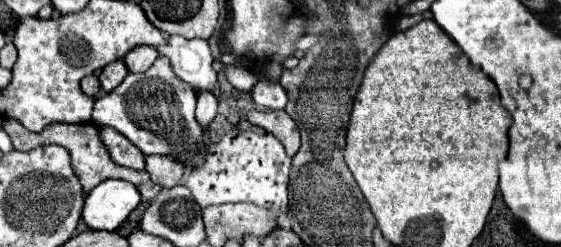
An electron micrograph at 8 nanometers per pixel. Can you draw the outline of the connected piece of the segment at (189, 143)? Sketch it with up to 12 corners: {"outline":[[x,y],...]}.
{"outline":[[170,58],[96,98],[92,122],[146,156],[206,160],[194,88]]}

